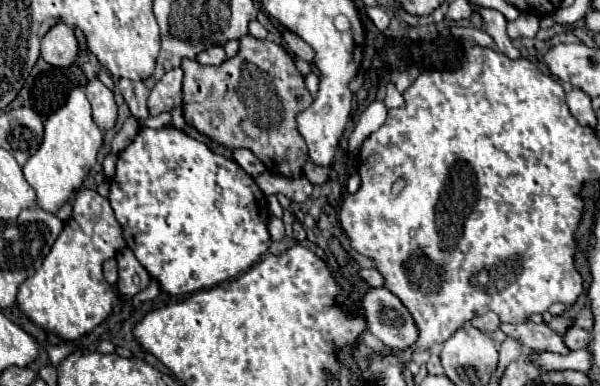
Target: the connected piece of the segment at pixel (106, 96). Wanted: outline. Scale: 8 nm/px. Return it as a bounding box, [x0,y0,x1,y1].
[84,79,116,131]

